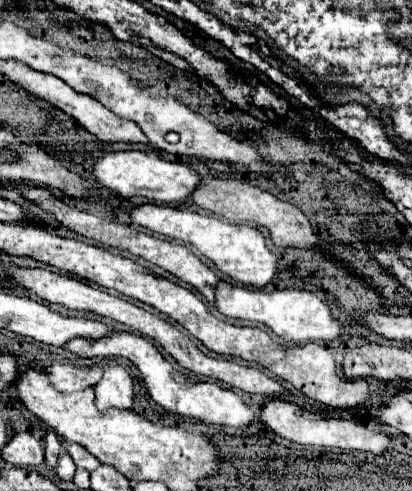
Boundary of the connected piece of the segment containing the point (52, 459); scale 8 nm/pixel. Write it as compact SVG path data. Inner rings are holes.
M48 432L46 436L44 436L44 442L46 442L46 452L44 452L44 462L46 462L46 466L50 468L50 470L56 470L56 464L58 464L58 456L60 456L60 452L62 452L62 444L60 444L60 438L58 438L58 434L56 432Z

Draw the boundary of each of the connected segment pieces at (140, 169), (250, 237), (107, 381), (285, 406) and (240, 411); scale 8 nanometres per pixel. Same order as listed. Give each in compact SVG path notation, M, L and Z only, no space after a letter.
M126 150L126 152L112 152L106 154L102 160L96 162L94 166L94 176L110 190L118 192L122 198L132 198L132 196L144 196L148 200L154 200L158 204L176 204L184 202L186 196L202 184L202 178L198 172L192 168L164 160L156 156L154 152L142 152L142 150Z
M150 202L142 204L142 206L134 206L130 210L130 218L134 224L144 226L152 232L192 244L200 254L204 254L208 260L212 260L220 272L224 272L226 276L230 276L236 282L262 288L276 274L276 256L266 248L264 236L248 224L232 224L232 222L226 222L226 220L220 220L214 216L202 216L202 214L196 214L190 210L158 206L158 204L150 204Z
M122 366L106 368L102 380L94 386L94 392L96 392L96 404L100 410L132 408L132 402L134 402L132 378Z
M268 400L266 404L262 404L262 416L260 420L274 430L278 436L296 442L296 444L312 444L312 446L334 446L334 448L346 448L346 450L362 450L362 452L372 452L372 454L382 454L384 450L388 450L392 446L390 438L382 432L376 432L368 426L350 422L350 420L342 420L342 418L328 418L322 414L314 414L308 412L304 408L300 408L294 402L288 400Z
M114 332L108 334L100 340L88 340L88 338L76 338L68 344L62 346L64 350L80 356L80 358L94 358L94 356L122 356L128 358L142 374L142 380L146 382L148 394L152 396L152 400L156 404L160 404L162 408L176 412L180 416L188 416L188 418L196 418L200 422L212 424L212 426L250 426L254 422L254 412L240 400L240 396L236 396L234 392L218 386L216 382L192 382L192 378L184 376L182 372L174 370L170 366L170 362L164 360L164 356L156 350L154 344L150 344L148 340L144 340L142 336L130 334L130 332Z

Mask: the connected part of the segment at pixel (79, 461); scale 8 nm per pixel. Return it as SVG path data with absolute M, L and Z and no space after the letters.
M68 444L68 454L72 456L72 460L74 460L74 464L76 464L76 468L84 468L84 470L88 470L88 472L92 472L96 466L100 466L100 460L96 460L86 448L82 448L82 446L78 446L78 444Z

